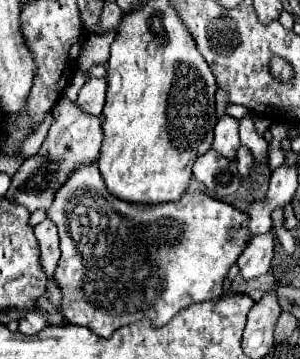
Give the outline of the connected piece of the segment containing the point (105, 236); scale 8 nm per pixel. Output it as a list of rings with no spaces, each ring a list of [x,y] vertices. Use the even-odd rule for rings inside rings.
[[[97,163],[73,169],[71,177],[55,191],[47,219],[51,219],[59,231],[61,259],[53,281],[63,289],[61,313],[69,323],[93,325],[93,333],[99,337],[111,337],[121,325],[141,319],[151,319],[153,325],[161,327],[187,305],[221,297],[223,279],[249,241],[245,227],[249,219],[243,211],[203,191],[187,191],[179,201],[169,201],[169,205],[127,205],[107,193]]]

